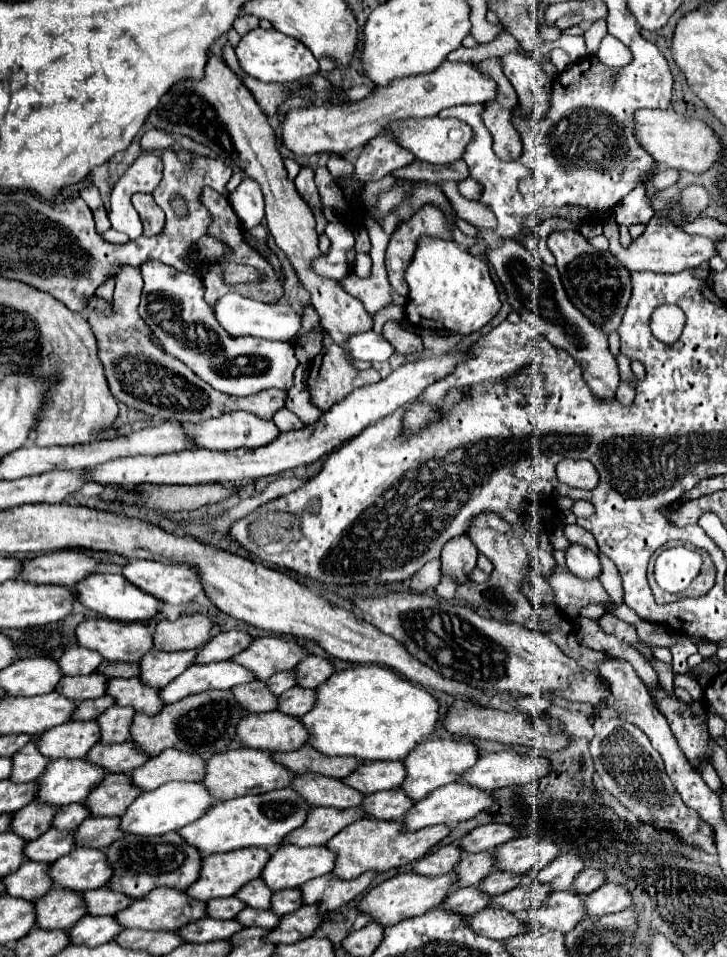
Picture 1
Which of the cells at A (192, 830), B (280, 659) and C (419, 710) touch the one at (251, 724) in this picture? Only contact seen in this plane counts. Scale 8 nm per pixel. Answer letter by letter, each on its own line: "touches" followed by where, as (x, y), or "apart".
A: apart
B: apart
C: touches (304, 728)

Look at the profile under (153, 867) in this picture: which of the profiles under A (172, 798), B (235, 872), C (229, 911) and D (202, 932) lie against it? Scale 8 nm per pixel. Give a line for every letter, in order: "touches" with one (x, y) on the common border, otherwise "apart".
A: touches (149, 836)
B: touches (199, 873)
C: apart
D: apart

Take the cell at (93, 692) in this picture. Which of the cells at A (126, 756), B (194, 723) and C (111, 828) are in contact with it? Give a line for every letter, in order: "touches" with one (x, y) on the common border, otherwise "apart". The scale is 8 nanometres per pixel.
A: apart
B: apart
C: apart

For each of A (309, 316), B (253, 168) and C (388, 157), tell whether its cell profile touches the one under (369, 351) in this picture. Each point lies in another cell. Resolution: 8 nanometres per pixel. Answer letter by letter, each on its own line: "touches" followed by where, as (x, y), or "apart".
A: apart
B: touches (351, 355)
C: apart

